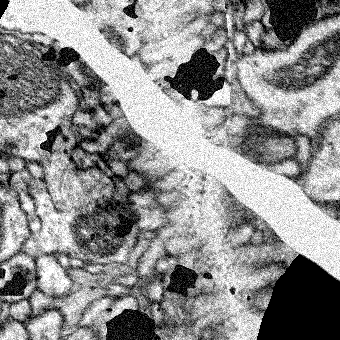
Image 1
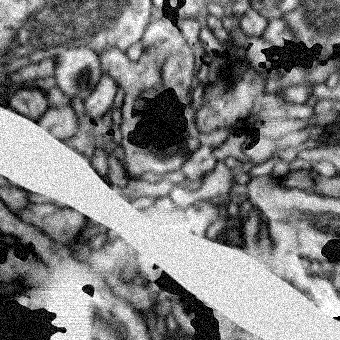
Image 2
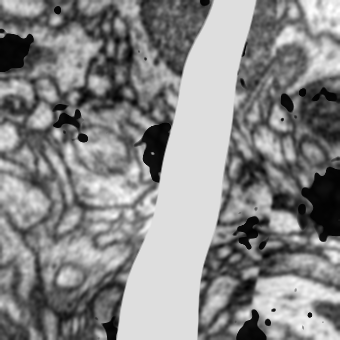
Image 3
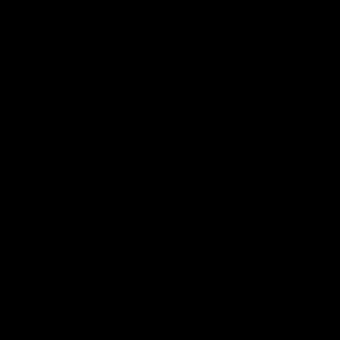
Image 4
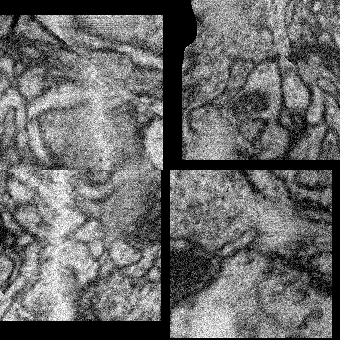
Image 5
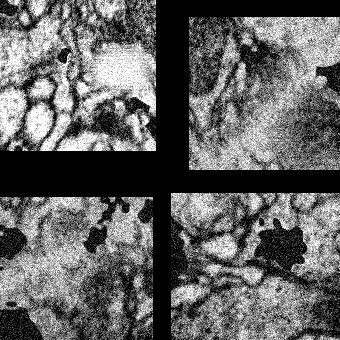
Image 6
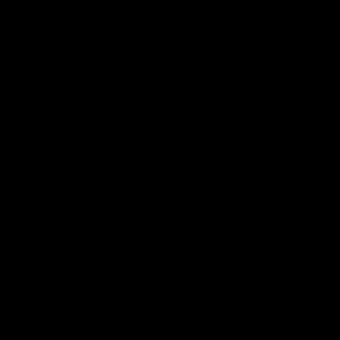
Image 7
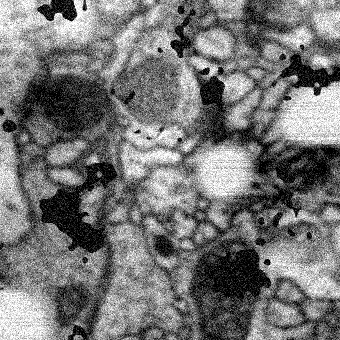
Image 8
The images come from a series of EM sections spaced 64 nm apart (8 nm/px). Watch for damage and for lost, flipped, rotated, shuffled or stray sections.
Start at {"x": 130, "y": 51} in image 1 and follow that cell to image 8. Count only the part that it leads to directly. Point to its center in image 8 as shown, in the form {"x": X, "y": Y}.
{"x": 298, "y": 244}

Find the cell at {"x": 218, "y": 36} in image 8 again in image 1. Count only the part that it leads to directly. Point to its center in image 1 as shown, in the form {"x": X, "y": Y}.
{"x": 54, "y": 278}

